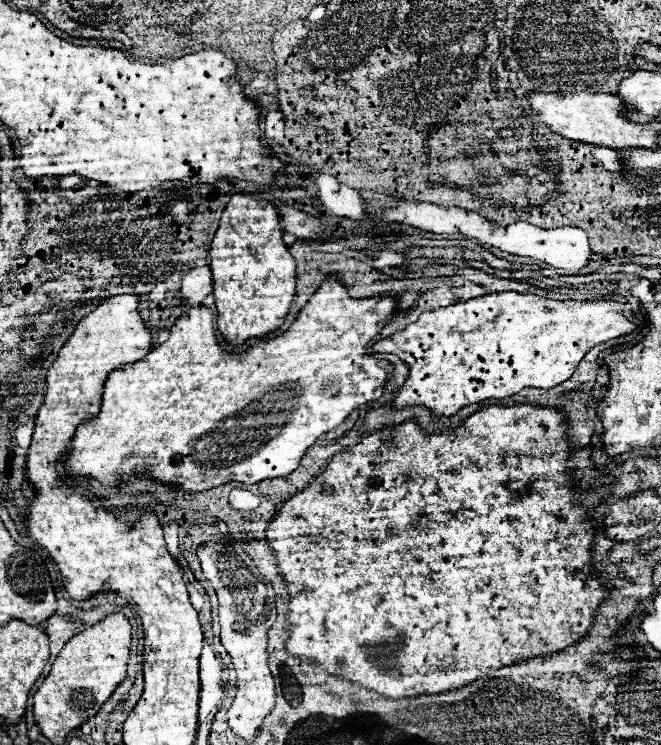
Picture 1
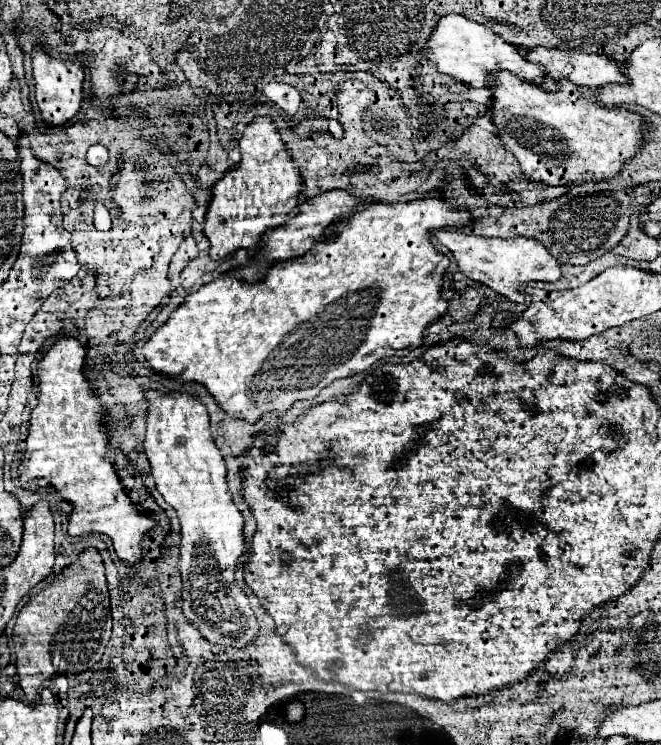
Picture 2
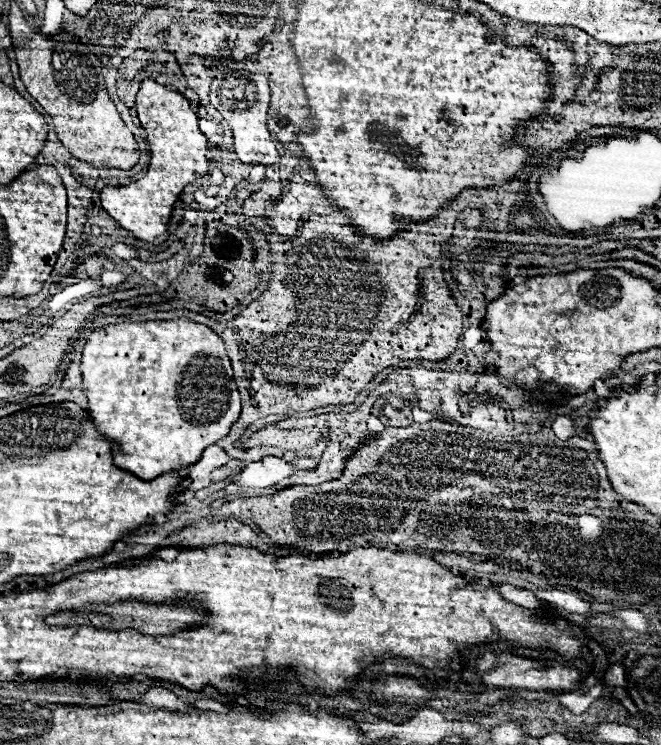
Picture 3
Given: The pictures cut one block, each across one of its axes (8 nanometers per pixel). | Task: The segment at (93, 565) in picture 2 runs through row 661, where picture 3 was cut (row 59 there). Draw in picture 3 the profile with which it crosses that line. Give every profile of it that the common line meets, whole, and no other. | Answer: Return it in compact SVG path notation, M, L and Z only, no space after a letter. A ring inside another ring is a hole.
M16 2L10 4L8 24L16 62L20 66L20 78L46 114L52 116L58 140L76 158L92 162L96 168L108 166L130 170L138 162L140 150L110 100L102 76L102 62L98 56L90 54L90 44L82 44L80 38L66 30L60 30L54 36L42 36L26 22Z

